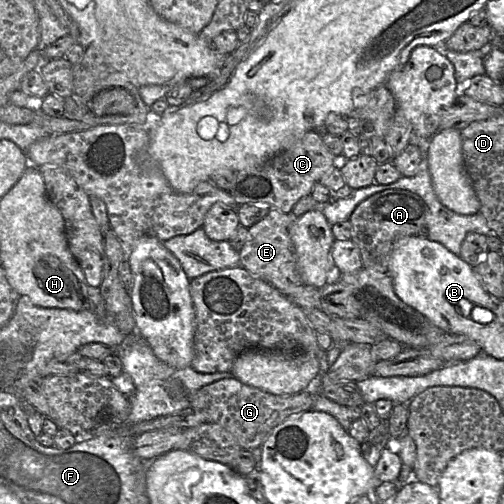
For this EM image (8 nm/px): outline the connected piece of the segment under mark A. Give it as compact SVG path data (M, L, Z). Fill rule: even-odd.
M389 189L363 200L352 212L351 240L359 248L362 268L388 274L388 264L395 244L406 237L427 237L426 219L428 206L416 193L408 190Z

